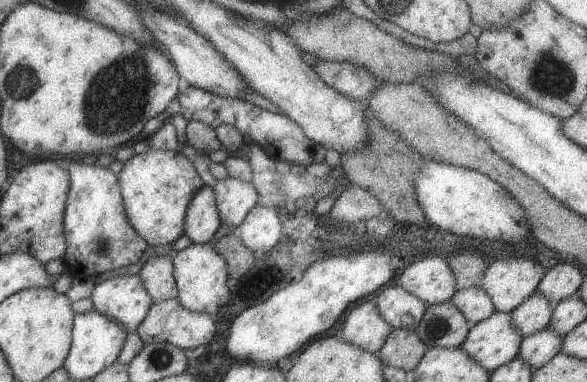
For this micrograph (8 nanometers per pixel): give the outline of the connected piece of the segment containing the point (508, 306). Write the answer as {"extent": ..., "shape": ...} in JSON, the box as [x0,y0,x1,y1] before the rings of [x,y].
{"extent":[479,256,545,313],"shape":[[[513,256],[489,264],[479,287],[491,297],[496,311],[510,313],[536,292],[545,273],[541,264]]]}

